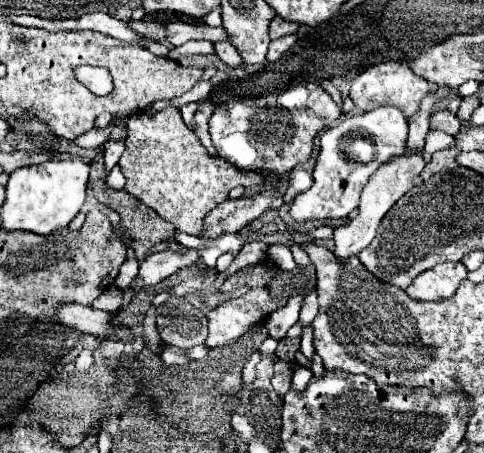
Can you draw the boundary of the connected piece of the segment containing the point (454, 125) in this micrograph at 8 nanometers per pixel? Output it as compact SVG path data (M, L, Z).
M440 109L432 115L430 129L440 129L440 131L446 131L446 133L454 135L454 133L460 131L460 119L458 119L456 113L452 113L448 109Z

